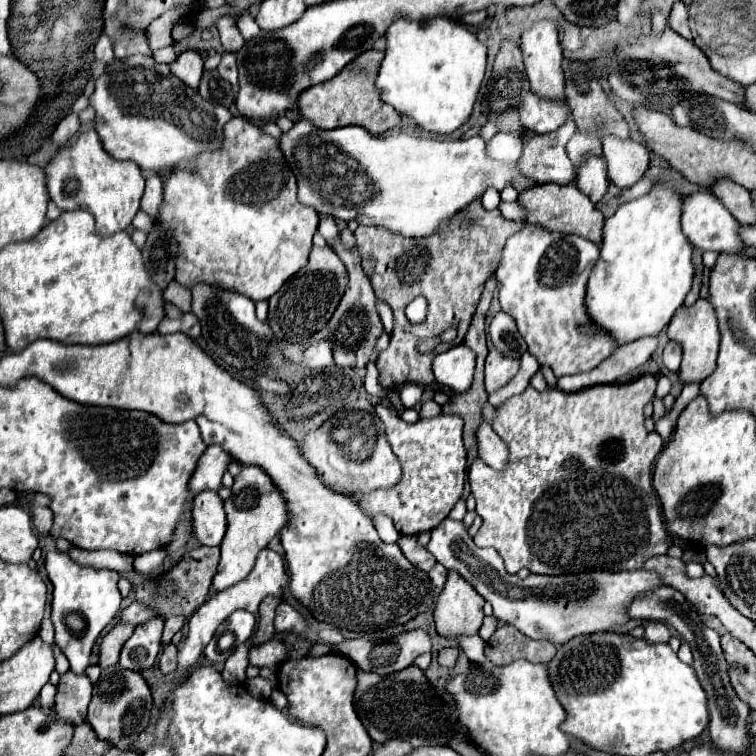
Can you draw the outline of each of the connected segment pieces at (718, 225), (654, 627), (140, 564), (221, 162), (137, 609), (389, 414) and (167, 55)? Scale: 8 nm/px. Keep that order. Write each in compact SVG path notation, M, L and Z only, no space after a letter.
M698 191L684 199L684 217L682 217L682 229L684 235L692 241L694 247L700 251L716 251L716 253L728 253L728 255L740 255L744 249L744 243L740 239L740 223L732 217L732 213L722 205L722 201L708 193Z
M646 623L644 627L644 641L648 643L668 643L670 641L670 629L664 623Z
M156 549L156 551L150 551L150 553L144 553L144 555L138 555L134 559L134 569L146 577L152 577L152 575L160 575L162 573L162 563L164 563L164 557L166 553L162 549Z
M234 117L234 119L228 121L228 125L224 125L224 145L222 145L220 151L212 151L212 153L206 153L204 157L198 157L196 165L188 165L188 169L172 169L170 179L164 185L164 201L160 205L158 221L166 229L172 231L174 239L178 241L178 247L180 247L180 253L178 253L178 259L176 259L176 277L174 277L178 283L182 283L186 287L192 287L194 283L198 283L202 279L206 283L212 283L212 285L218 285L218 287L224 287L224 289L232 289L232 291L238 291L238 293L242 291L252 301L270 299L284 285L284 281L288 277L292 277L298 269L302 269L308 263L308 255L310 255L310 249L312 249L312 237L318 229L316 209L312 209L308 205L302 205L296 197L296 177L294 177L292 169L288 167L288 163L284 161L284 153L280 151L278 139L266 135L260 127L256 127L254 123L250 123L244 117Z
M132 603L130 607L126 607L126 609L122 611L120 621L122 621L122 623L134 623L134 625L142 625L142 623L146 623L146 621L154 619L154 617L160 617L160 615L158 615L154 609L144 607L144 605L140 605L140 603Z
M376 405L376 413L380 415L384 427L386 427L386 437L394 449L394 453L400 459L402 465L402 479L396 489L390 491L374 491L366 497L366 503L362 505L364 513L368 517L376 513L384 513L394 521L394 527L402 535L418 535L420 531L434 529L442 519L448 517L452 511L454 503L462 497L464 489L464 479L466 479L466 449L462 443L462 419L458 415L438 415L432 419L418 419L416 423L406 423L396 411Z
M164 47L164 49L158 49L152 53L152 57L158 61L158 63L166 63L166 65L172 65L176 61L176 51L172 47Z

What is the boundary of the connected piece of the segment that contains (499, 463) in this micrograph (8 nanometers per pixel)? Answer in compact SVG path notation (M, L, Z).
M482 419L478 431L476 431L476 441L478 441L478 457L492 465L494 469L502 469L506 465L506 445L500 441L500 437L492 431L490 423Z

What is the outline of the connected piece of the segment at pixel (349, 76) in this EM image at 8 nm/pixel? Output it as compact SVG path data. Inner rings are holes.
M368 49L362 55L358 55L352 63L348 63L330 81L324 81L304 91L304 95L300 95L300 105L298 105L302 117L312 121L318 129L338 129L338 127L358 125L372 135L382 135L388 129L400 125L400 113L390 105L386 105L376 89L376 77L382 59L384 51Z

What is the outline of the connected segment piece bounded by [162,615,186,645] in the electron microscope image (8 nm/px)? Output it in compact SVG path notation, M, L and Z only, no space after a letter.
M174 615L174 617L168 617L164 621L164 635L162 635L162 641L168 645L170 639L174 637L174 633L178 633L182 627L184 627L184 621L186 617L184 615Z

